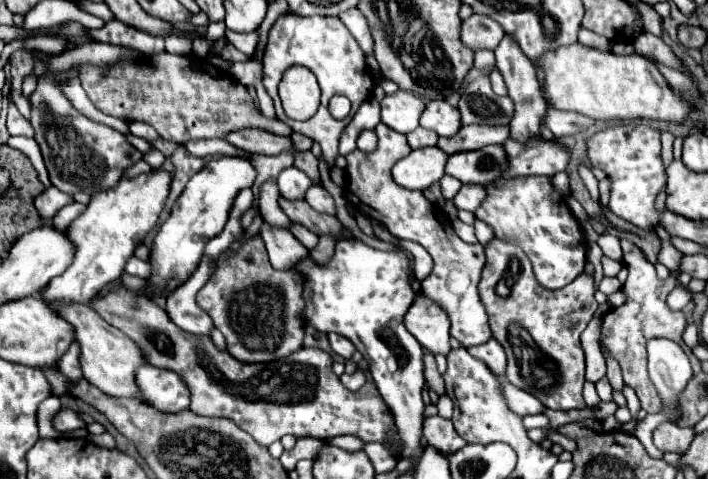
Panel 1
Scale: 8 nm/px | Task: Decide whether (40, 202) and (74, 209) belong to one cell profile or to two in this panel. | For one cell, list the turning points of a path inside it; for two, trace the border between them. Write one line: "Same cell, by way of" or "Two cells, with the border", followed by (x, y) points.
Two cells, with the border (52, 221), (55, 218), (55, 215), (57, 215), (57, 213), (59, 213), (59, 211), (63, 207), (66, 207), (67, 205), (70, 205), (74, 202)

